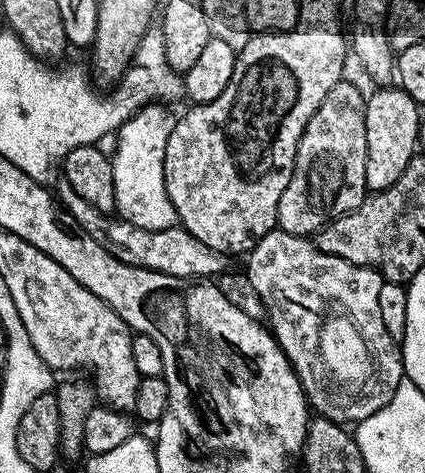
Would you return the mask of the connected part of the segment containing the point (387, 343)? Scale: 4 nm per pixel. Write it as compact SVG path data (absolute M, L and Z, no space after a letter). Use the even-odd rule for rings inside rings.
M278 228L268 232L246 255L245 261L245 273L249 284L253 284L253 292L257 292L257 296L263 302L269 329L291 362L295 375L303 386L304 394L314 395L314 366L317 366L319 353L323 306L329 305L330 302L344 306L343 310L354 322L360 335L368 344L374 344L374 369L377 371L377 378L379 376L379 383L368 394L363 394L360 398L351 398L344 406L331 406L327 398L312 397L309 406L316 415L328 418L330 422L357 424L376 414L385 404L389 404L393 392L399 390L399 383L405 378L403 355L400 343L395 342L393 336L385 332L385 323L381 321L380 293L381 284L385 279L375 267L358 266L349 260L329 256L318 250L310 237L290 234Z

